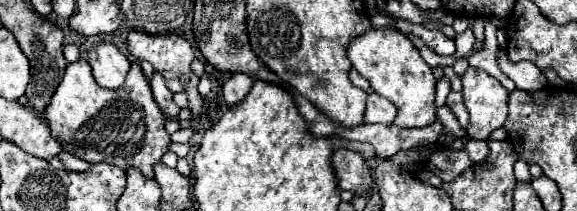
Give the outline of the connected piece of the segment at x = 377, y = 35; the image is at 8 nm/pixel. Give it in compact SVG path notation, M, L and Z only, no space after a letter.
M370 29L362 37L352 37L348 43L348 59L354 69L370 81L370 87L386 97L398 109L394 123L398 127L424 127L436 121L434 87L436 79L432 67L422 59L414 43L398 29Z

